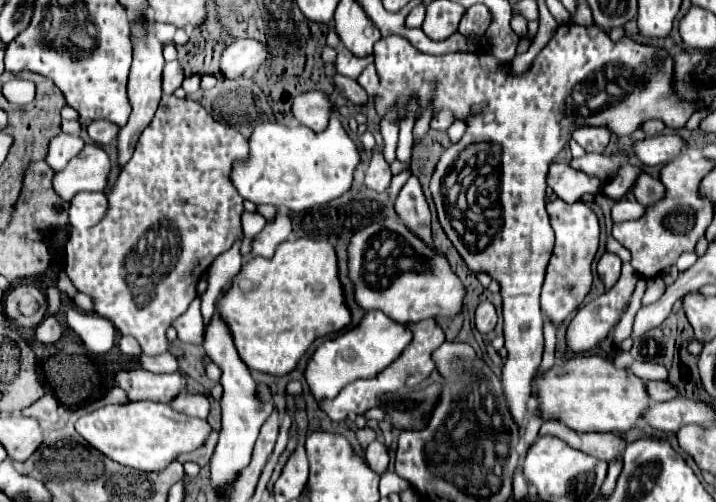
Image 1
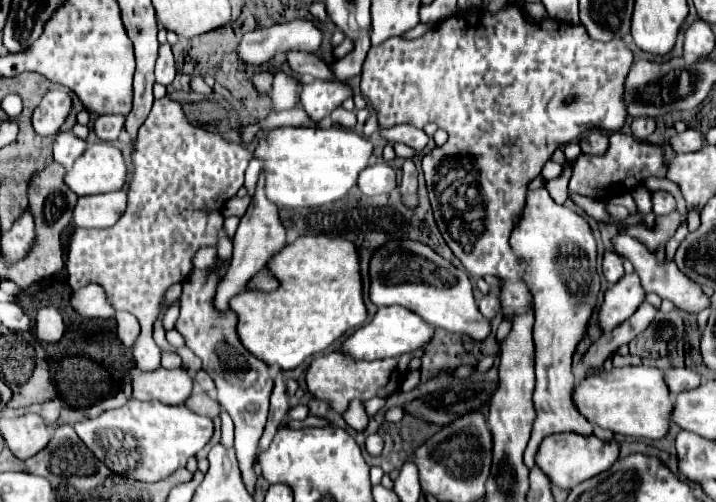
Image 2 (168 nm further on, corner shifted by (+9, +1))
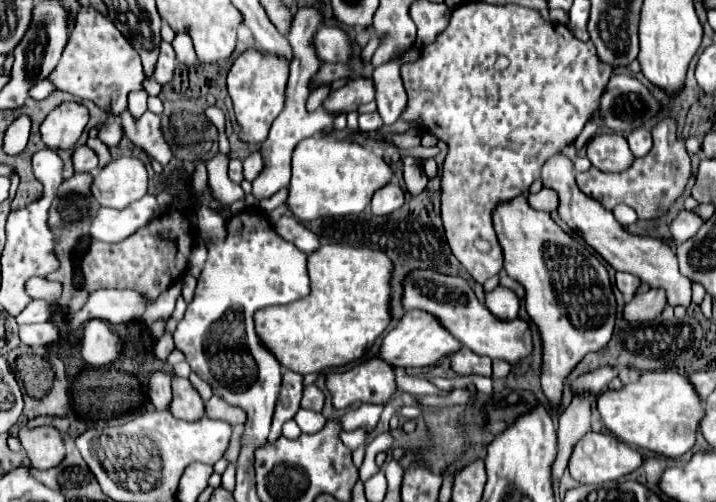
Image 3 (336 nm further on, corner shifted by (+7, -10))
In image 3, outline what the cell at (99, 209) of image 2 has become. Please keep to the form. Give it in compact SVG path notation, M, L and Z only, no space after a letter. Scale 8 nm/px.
M147 194L145 198L137 200L137 204L131 204L125 210L101 208L91 224L91 236L101 242L117 244L127 240L131 234L135 234L141 226L145 226L159 214L161 208L153 194Z

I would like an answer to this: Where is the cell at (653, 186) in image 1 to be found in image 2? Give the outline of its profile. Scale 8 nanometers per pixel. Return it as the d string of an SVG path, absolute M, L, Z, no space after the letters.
M651 191L651 203L655 215L667 215L671 209L675 209L675 199L669 191Z

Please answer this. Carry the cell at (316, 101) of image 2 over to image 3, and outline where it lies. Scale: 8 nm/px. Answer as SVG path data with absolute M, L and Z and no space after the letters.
M361 76L361 78L351 78L343 88L333 92L323 106L329 112L351 112L357 110L361 104L371 102L373 98L375 98L373 78Z

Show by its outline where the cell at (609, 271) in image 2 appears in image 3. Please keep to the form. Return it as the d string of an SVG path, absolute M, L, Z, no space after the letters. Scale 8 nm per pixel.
M617 272L615 280L617 280L617 288L619 288L621 294L625 296L625 300L627 300L627 302L633 300L637 288L641 286L641 280L639 280L637 276L633 276L633 274L627 274L627 272Z

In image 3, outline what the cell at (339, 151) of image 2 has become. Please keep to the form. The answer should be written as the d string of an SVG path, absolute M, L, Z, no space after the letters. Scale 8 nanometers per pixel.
M305 138L293 152L293 176L289 184L289 208L301 220L321 216L347 216L363 212L373 194L393 180L391 166L375 152L337 138Z

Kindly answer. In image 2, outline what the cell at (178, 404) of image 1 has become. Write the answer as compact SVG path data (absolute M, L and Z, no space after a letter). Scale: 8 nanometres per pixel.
M193 391L191 397L183 403L187 409L195 411L197 415L205 415L205 417L217 417L219 415L219 403L213 401L205 391Z

